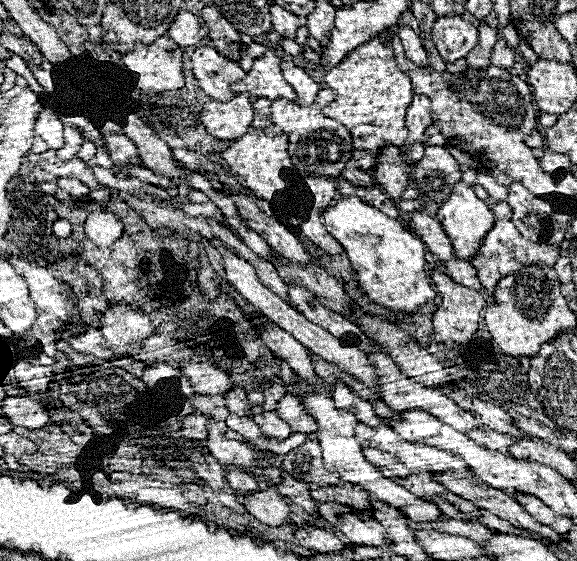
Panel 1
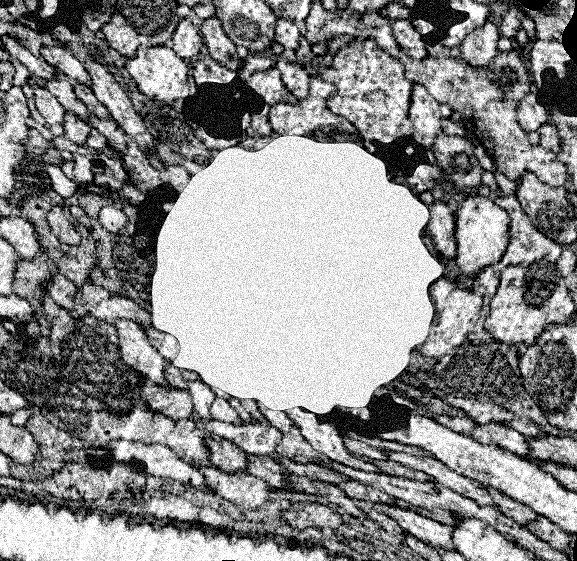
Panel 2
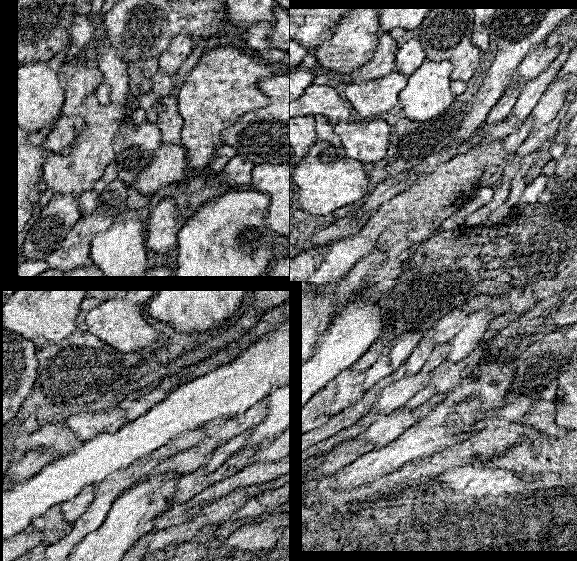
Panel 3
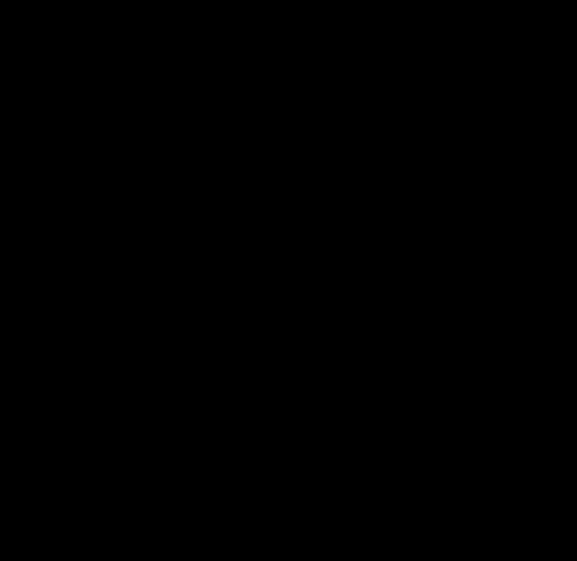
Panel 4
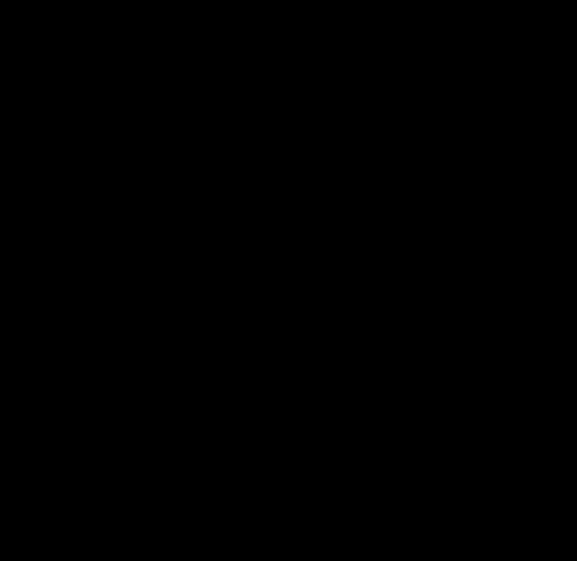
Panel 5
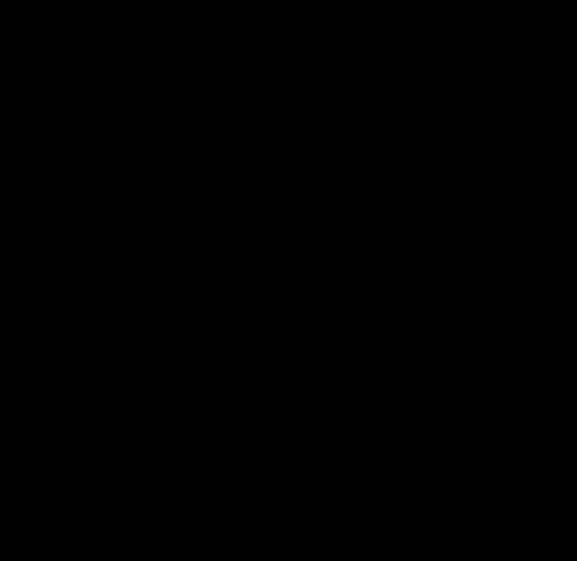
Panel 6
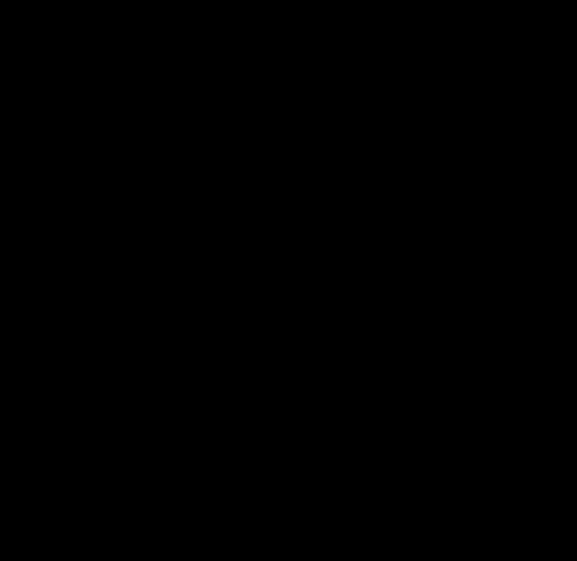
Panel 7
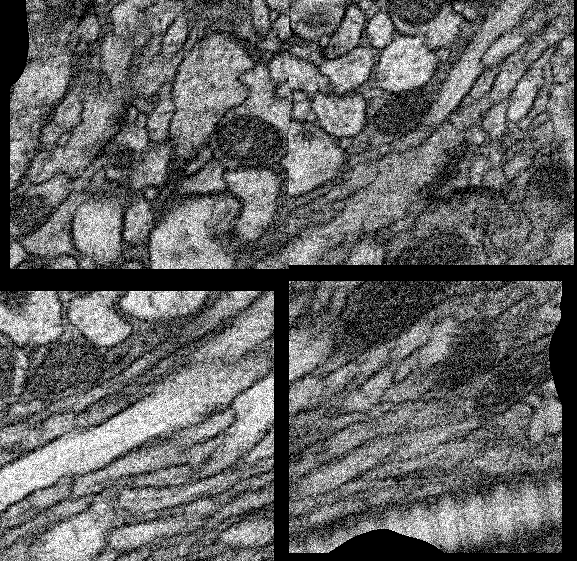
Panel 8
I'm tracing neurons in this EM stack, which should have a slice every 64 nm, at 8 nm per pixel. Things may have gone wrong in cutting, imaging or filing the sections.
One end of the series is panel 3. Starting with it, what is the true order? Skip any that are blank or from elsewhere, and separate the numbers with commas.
3, 8, 2, 1

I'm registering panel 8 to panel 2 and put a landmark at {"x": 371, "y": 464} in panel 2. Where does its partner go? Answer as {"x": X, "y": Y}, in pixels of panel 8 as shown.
{"x": 181, "y": 474}

